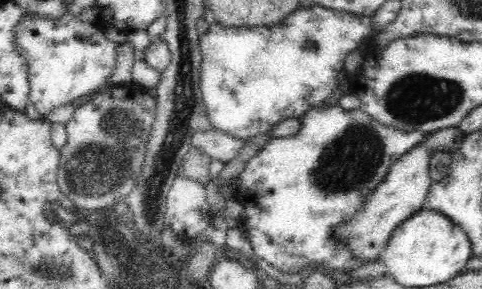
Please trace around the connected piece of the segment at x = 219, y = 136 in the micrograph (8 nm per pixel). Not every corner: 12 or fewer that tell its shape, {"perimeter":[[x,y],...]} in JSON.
{"perimeter":[[214,127],[197,130],[191,147],[229,162],[243,141]]}

